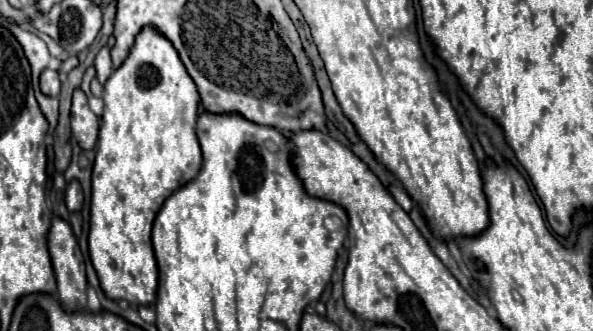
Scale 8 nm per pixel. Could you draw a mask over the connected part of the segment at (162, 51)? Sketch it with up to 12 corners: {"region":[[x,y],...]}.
{"region":[[146,27],[104,85],[88,251],[154,305],[152,223],[202,165],[198,91]]}

